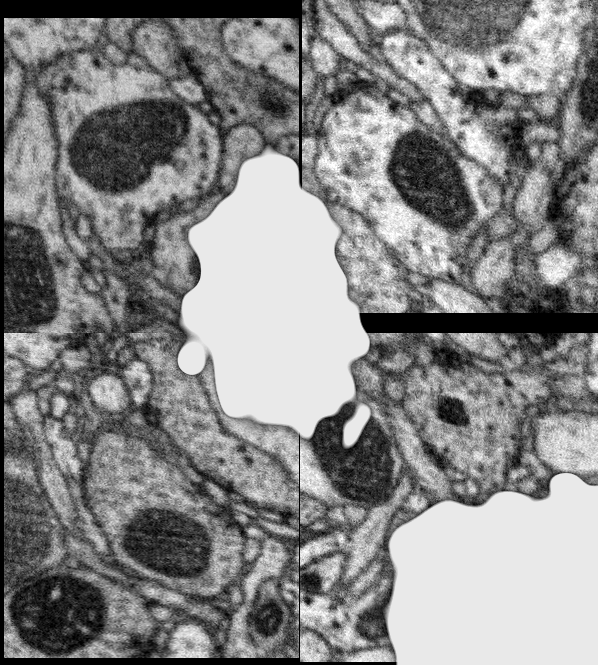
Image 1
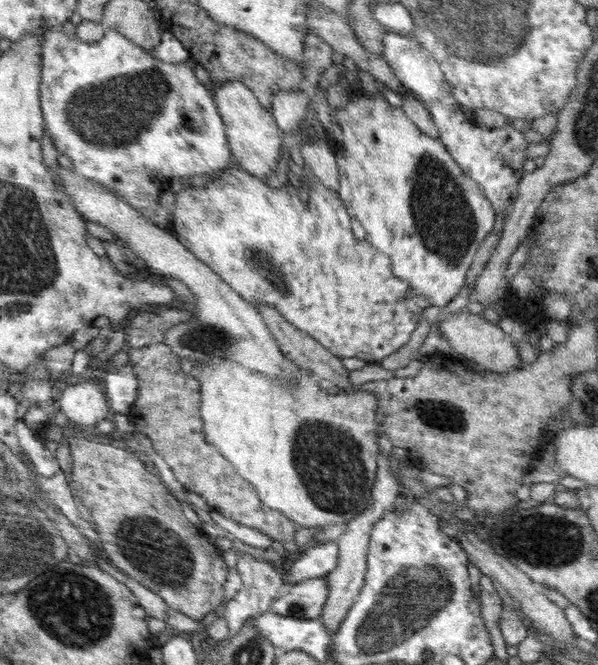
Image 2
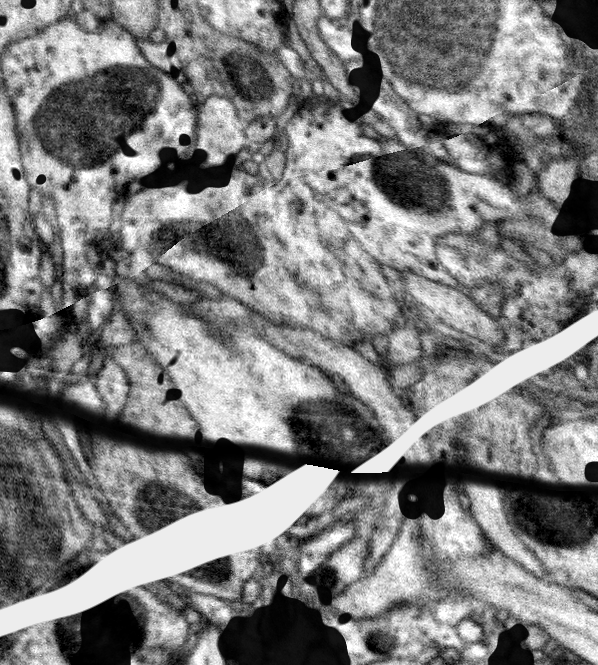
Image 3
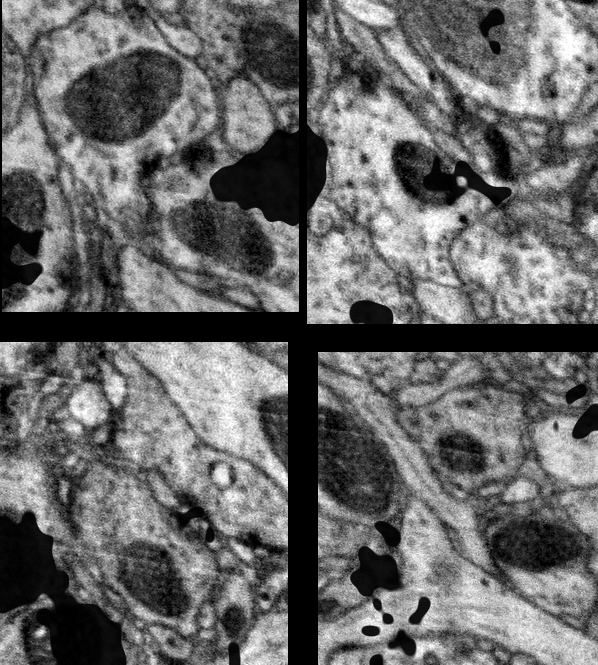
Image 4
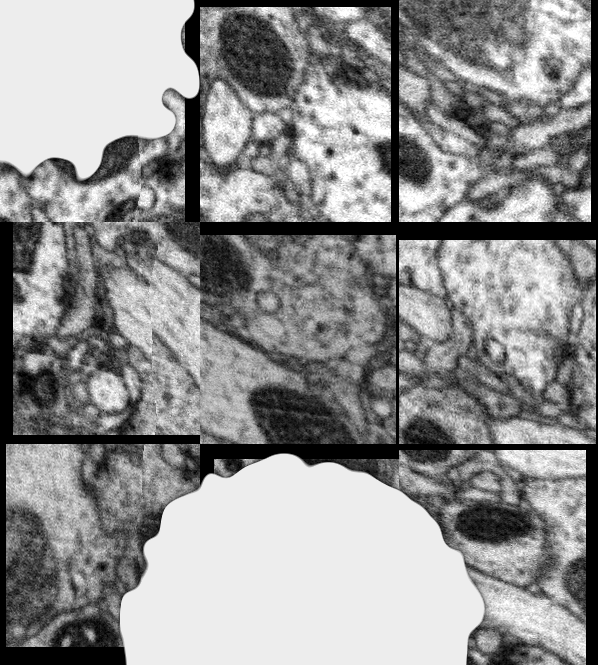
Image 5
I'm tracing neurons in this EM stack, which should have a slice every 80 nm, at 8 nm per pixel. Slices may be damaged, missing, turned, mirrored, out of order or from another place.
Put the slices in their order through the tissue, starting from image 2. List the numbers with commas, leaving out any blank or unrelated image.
2, 1, 3, 4, 5

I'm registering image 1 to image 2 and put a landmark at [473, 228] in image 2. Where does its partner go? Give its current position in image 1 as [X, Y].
[475, 211]

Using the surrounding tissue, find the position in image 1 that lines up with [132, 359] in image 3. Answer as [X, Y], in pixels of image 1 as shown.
[151, 351]

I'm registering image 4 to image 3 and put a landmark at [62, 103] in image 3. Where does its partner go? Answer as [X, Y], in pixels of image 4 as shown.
[90, 86]

